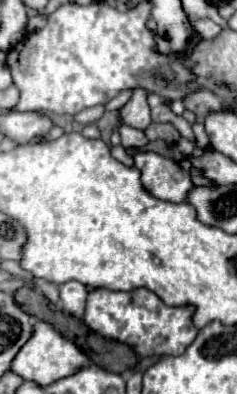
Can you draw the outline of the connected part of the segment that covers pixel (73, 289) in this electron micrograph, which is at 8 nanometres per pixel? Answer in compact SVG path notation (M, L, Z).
M66 282L66 284L60 286L62 310L66 314L72 314L78 320L84 316L86 296L88 296L88 288L84 284L80 284L80 282Z

